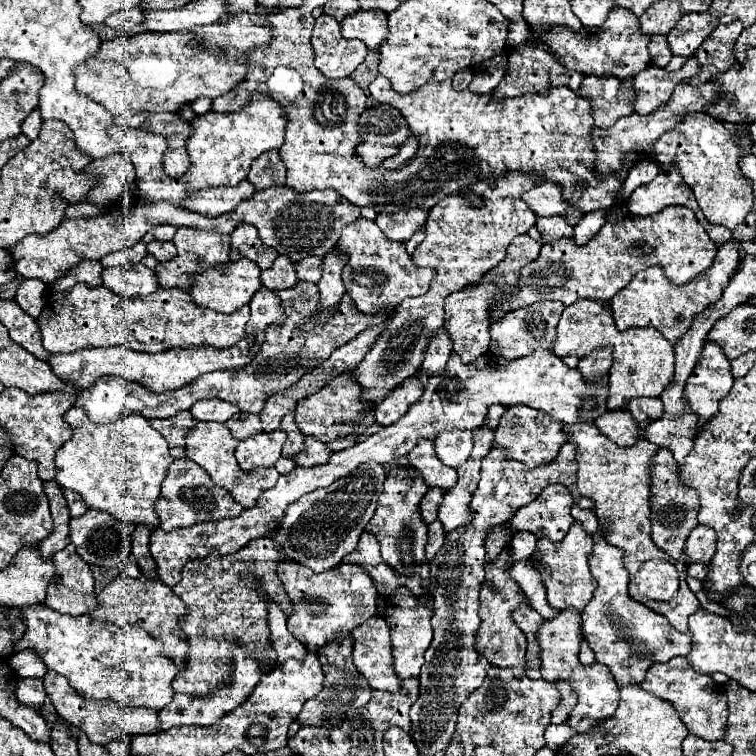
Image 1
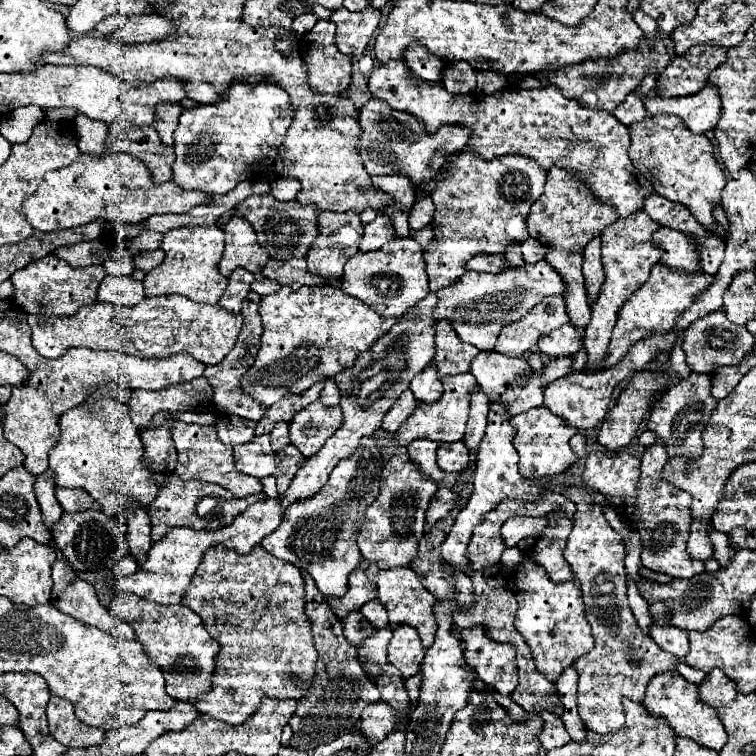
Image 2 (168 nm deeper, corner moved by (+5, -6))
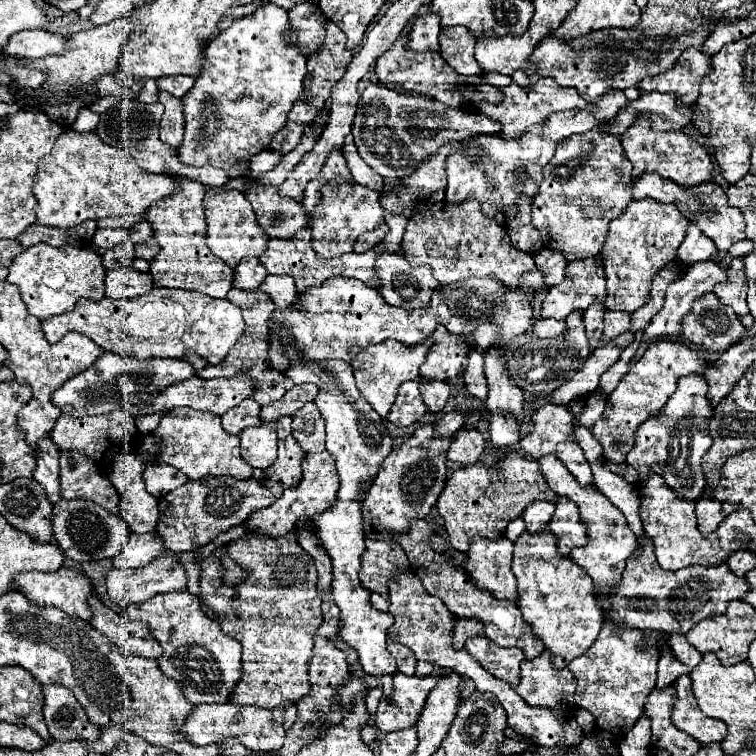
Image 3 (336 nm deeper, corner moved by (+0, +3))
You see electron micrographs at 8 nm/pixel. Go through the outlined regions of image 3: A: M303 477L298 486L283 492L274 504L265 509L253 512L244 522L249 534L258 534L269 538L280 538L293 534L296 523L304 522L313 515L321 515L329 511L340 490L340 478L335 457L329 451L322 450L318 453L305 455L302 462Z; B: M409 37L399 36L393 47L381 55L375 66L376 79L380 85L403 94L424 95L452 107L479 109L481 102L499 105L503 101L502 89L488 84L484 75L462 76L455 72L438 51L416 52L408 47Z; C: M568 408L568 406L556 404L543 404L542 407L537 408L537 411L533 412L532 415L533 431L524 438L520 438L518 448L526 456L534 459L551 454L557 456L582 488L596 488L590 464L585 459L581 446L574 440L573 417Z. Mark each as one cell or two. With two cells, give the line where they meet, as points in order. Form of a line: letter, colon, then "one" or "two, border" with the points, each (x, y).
A: one
B: one
C: one

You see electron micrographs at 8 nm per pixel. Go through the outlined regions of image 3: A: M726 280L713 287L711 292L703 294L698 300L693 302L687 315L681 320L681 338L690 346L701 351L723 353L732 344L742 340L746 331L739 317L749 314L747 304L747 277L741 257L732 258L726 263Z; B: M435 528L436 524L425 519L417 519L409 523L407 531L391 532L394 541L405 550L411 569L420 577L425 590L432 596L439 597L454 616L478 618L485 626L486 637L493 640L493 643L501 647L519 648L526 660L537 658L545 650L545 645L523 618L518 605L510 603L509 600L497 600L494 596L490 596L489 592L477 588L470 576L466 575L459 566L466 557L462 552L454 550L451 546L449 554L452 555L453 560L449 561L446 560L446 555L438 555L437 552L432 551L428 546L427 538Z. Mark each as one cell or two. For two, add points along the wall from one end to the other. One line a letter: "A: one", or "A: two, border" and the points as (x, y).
A: two, border (712, 291), (725, 303), (738, 317)
B: one

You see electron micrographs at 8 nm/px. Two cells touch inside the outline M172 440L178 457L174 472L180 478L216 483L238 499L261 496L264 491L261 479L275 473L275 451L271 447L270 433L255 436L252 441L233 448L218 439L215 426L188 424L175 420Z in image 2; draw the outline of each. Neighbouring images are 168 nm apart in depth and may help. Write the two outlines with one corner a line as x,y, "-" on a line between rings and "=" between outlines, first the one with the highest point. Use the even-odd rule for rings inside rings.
175,420
172,428
172,440
177,452
178,464
174,472
185,480
199,480
216,483
230,491
235,498
261,496
264,491
262,481
252,475
237,471
233,460
234,448
218,439
215,426
188,424
=
270,433
265,435
255,436
252,441
244,443
243,445
234,446
234,464
237,471
245,473
245,475
252,475
258,479
262,479
275,473
275,451
271,447

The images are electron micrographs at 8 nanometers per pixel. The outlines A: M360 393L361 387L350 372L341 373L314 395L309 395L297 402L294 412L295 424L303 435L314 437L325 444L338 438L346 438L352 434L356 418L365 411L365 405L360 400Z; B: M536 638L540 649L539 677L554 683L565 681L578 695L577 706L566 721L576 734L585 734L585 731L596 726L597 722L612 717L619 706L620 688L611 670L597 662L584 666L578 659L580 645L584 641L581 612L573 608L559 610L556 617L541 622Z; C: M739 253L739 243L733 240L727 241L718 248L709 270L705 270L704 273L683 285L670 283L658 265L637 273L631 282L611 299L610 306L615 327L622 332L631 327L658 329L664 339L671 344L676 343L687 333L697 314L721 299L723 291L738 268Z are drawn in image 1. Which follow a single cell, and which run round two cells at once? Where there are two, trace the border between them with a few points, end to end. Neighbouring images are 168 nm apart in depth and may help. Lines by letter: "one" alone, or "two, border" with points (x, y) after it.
A: one
B: one
C: one

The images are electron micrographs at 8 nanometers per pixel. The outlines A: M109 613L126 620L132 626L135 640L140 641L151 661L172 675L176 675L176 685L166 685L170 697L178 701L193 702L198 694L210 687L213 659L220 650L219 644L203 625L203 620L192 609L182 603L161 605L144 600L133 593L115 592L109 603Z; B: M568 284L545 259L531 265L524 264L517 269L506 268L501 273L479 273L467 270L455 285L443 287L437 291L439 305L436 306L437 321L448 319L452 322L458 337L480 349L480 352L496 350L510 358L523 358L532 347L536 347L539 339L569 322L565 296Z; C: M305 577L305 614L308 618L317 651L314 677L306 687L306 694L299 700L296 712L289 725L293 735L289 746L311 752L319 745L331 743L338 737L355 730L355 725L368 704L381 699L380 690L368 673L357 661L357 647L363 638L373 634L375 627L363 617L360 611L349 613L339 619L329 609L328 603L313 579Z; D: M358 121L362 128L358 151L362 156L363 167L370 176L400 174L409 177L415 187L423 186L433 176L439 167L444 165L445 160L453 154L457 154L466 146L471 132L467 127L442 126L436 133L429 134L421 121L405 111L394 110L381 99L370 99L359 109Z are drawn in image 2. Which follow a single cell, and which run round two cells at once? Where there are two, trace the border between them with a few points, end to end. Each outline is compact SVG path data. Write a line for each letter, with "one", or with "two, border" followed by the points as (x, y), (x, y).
A: one
B: two, border (564, 298), (556, 295), (546, 296), (517, 320), (506, 324), (494, 341), (494, 349)
C: two, border (341, 620), (345, 637), (356, 648)
D: one

